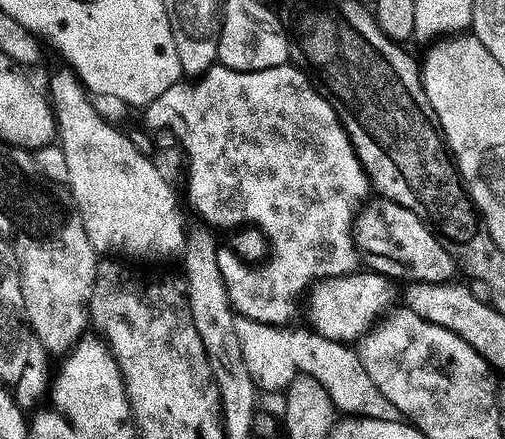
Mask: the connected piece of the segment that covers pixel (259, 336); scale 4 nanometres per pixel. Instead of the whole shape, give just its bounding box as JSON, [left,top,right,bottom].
[238,319,400,420]

